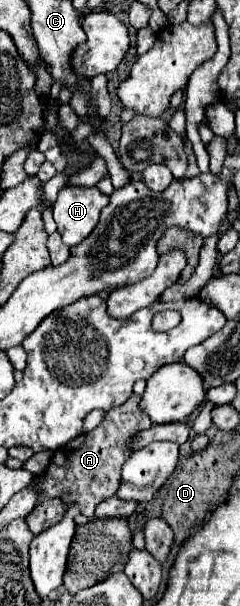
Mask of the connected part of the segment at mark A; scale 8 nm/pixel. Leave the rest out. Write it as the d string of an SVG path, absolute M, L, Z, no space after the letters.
M131 396L125 404L119 408L111 408L101 424L89 434L81 434L79 438L67 442L61 446L53 458L49 468L43 472L43 476L37 480L35 486L41 488L41 496L47 498L63 498L63 502L77 502L81 508L81 514L85 514L89 520L93 518L93 510L99 502L111 498L121 480L121 466L125 458L131 454L127 440L139 432L151 426L151 420L145 412L139 410L139 396Z

